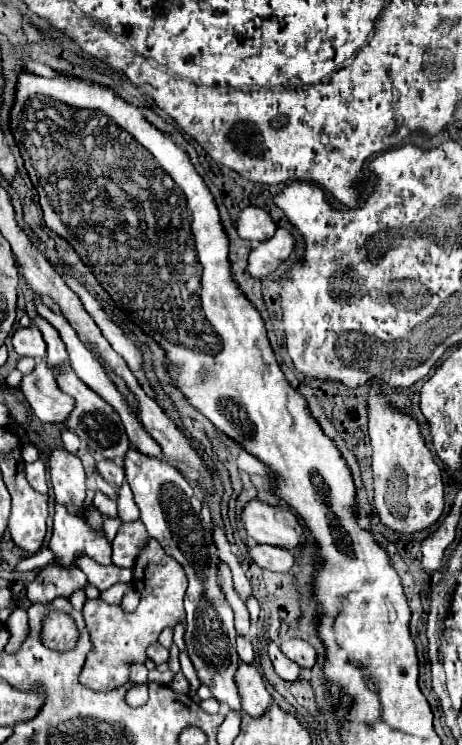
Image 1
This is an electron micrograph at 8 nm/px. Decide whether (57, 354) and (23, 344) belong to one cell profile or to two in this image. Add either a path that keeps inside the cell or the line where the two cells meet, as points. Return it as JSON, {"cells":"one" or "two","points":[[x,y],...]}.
{"cells":"two","points":[[33,324],[37,325],[37,327],[40,329],[43,339],[47,344],[47,356],[44,360]]}

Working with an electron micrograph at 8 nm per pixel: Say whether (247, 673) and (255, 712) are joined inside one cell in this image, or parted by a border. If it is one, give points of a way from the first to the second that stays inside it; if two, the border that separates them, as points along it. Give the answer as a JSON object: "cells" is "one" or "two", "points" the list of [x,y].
{"cells":"one","points":[[246,690]]}

